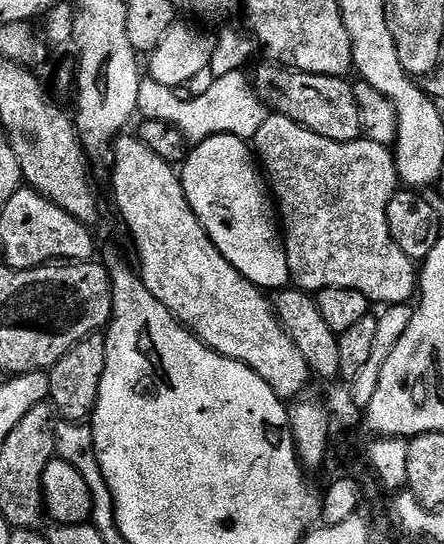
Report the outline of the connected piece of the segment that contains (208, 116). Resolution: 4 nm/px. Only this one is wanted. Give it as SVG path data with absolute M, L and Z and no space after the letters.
M238 71L225 75L224 78L212 80L211 86L204 93L199 93L188 101L175 102L170 113L157 105L158 92L154 82L149 79L144 80L138 87L138 112L144 113L142 116L148 121L160 121L171 126L179 136L191 143L204 141L213 135L233 135L253 139L261 123L269 115L269 110L255 94L252 82L245 73Z

